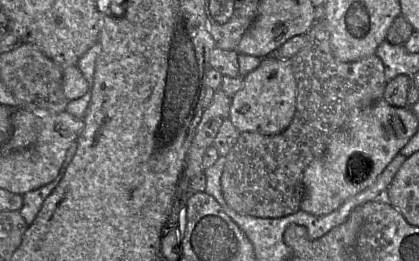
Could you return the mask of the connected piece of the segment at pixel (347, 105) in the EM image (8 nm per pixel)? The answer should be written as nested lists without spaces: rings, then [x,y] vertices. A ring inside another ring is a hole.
[[[325,16],[324,20],[315,21],[306,35],[306,44],[291,58],[297,83],[296,111],[292,122],[288,128],[276,135],[242,132],[226,156],[227,160],[221,176],[221,190],[227,204],[240,214],[279,218],[299,211],[304,196],[305,168],[323,155],[330,137],[345,124],[352,110],[367,107],[383,98],[387,80],[384,64],[377,54],[353,62],[337,60],[332,52]]]

